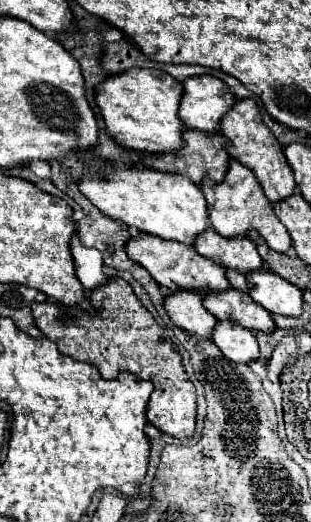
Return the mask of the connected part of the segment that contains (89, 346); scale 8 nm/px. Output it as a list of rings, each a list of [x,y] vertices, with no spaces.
[[[122,277],[110,279],[110,283],[90,291],[88,297],[96,313],[72,309],[62,303],[32,303],[36,327],[46,339],[54,341],[64,355],[98,367],[104,379],[116,379],[122,371],[148,379],[154,385],[146,411],[148,421],[170,437],[192,439],[198,409],[196,389],[182,365],[182,355],[174,349],[174,341],[156,323],[152,313],[140,303]]]

